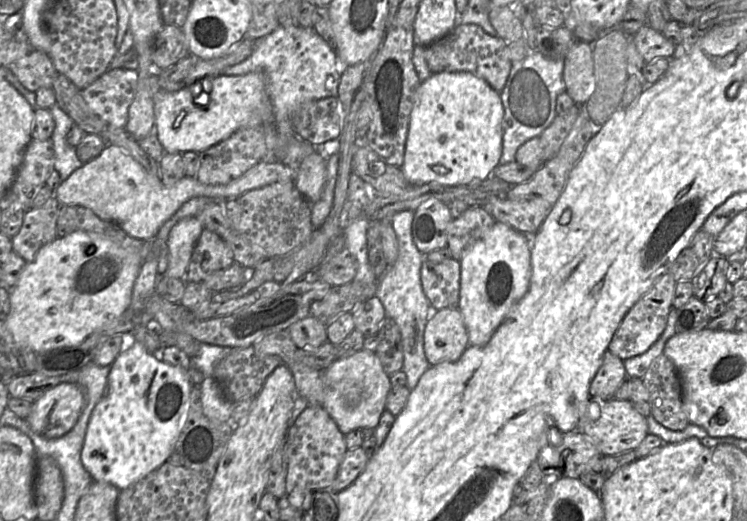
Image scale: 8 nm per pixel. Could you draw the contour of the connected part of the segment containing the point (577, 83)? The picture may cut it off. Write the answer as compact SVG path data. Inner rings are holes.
M576 40L564 58L566 92L578 105L585 105L595 90L592 46Z

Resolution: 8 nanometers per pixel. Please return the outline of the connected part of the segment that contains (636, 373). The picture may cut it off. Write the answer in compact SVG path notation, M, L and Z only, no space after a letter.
M672 307L665 329L656 342L643 354L624 360L627 378L643 378L653 360L664 352L666 342L677 333L677 317L678 310Z

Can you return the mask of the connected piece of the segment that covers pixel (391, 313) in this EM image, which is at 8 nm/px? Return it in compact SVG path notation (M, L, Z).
M400 211L389 218L398 239L398 257L379 278L375 293L384 307L385 317L394 320L400 330L404 353L402 371L407 375L406 386L411 390L418 385L422 375L431 366L425 354L424 333L433 312L421 283L421 266L425 255L418 250L412 238L414 212Z

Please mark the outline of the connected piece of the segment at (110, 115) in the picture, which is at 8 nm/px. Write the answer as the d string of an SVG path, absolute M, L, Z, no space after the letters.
M124 67L107 70L81 90L90 109L117 128L125 128L138 82L138 71Z

